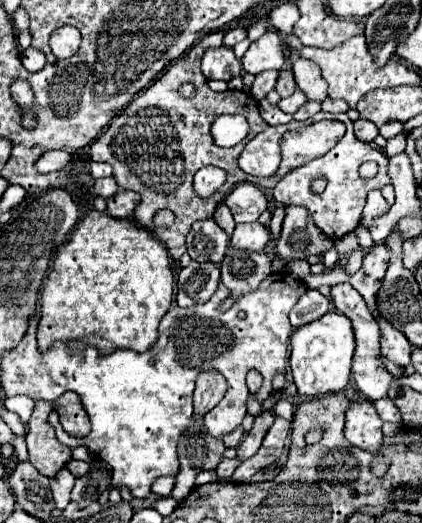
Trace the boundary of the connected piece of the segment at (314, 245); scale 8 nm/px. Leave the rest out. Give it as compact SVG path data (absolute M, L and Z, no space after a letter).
M285 207L281 237L275 241L277 257L281 257L283 261L307 259L311 255L325 253L331 247L333 241L315 227L311 215L303 207Z

